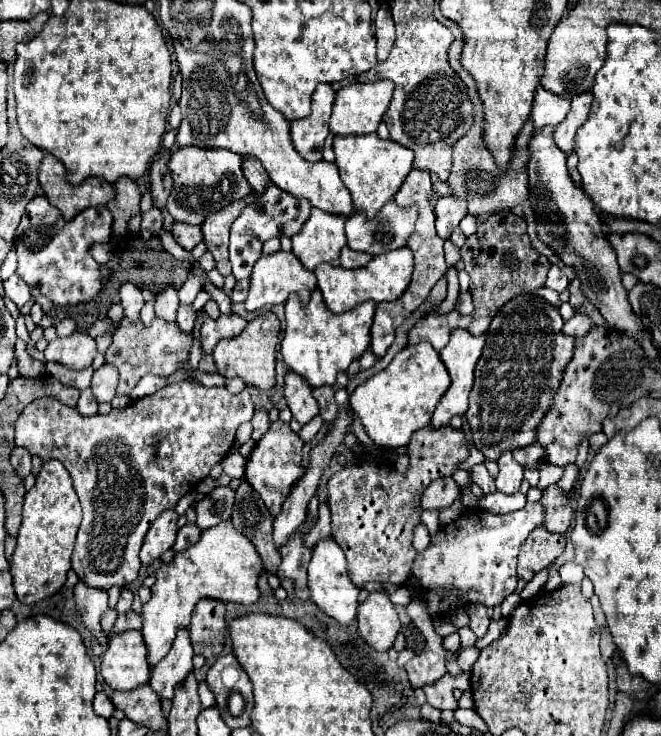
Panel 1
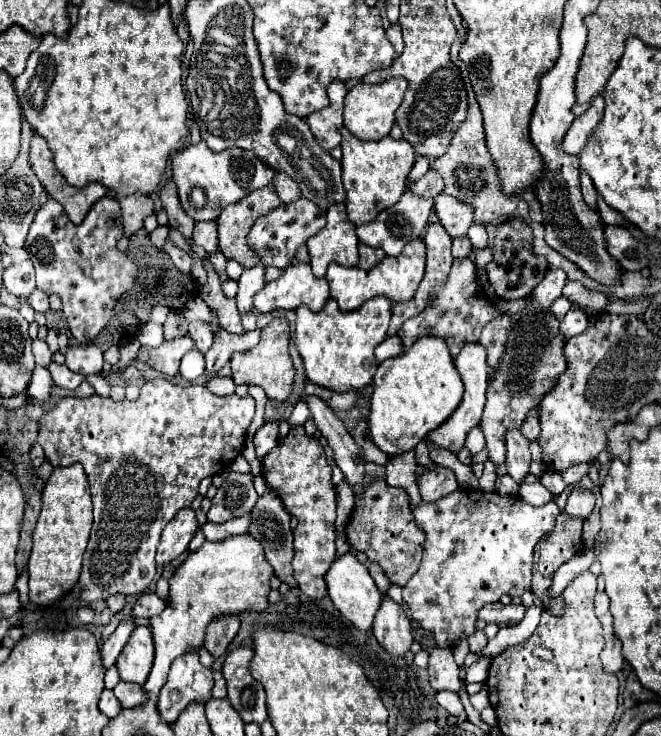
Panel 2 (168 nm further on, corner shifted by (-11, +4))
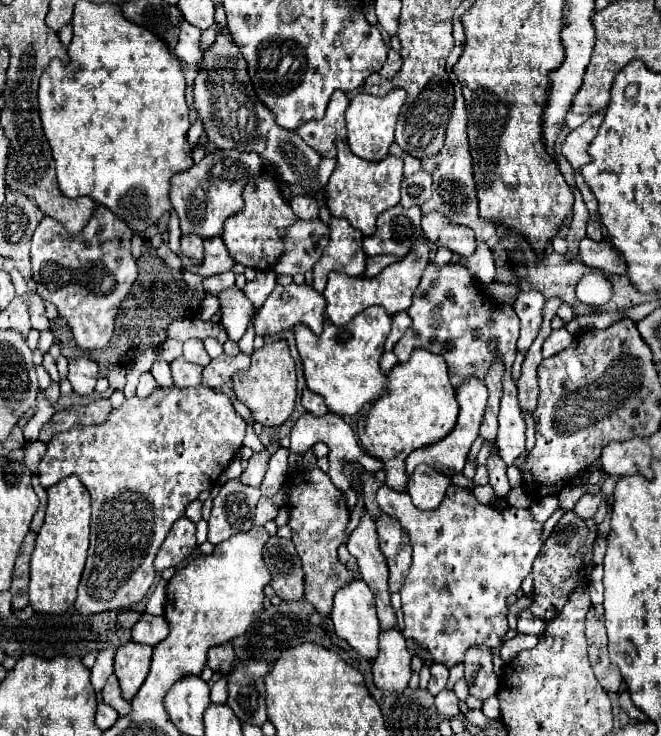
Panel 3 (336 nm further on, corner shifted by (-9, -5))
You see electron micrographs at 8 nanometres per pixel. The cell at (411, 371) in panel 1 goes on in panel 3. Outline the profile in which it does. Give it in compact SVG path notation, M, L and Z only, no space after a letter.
M416 348L408 362L396 364L388 372L388 392L382 394L367 415L359 420L357 433L364 450L380 458L386 470L386 486L406 492L408 474L404 472L406 456L422 446L442 440L456 424L458 402L448 380L448 366L442 356Z

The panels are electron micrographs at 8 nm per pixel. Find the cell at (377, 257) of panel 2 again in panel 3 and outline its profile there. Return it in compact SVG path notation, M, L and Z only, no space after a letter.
M368 256L366 258L366 272L364 276L374 278L376 274L380 274L386 266L390 266L394 260L398 260L396 256Z

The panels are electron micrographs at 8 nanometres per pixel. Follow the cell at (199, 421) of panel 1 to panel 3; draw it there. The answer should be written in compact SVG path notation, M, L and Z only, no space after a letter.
M170 386L170 388L156 388L148 398L130 398L126 400L118 410L112 410L108 420L104 424L92 424L92 426L74 426L66 432L60 432L56 434L50 442L48 442L48 450L46 450L46 456L42 458L40 462L40 482L44 488L50 488L52 484L60 482L62 478L74 474L80 478L80 482L88 488L90 496L92 496L92 532L90 532L90 548L88 548L88 560L86 560L86 568L84 568L84 574L82 574L82 580L80 580L80 586L78 586L78 598L76 598L76 610L84 616L88 614L100 614L100 612L106 612L106 610L126 610L130 608L132 604L138 604L148 588L152 586L154 582L154 556L160 548L160 544L164 542L164 538L168 536L172 524L184 516L184 510L186 506L198 498L198 494L202 490L210 490L220 474L228 468L228 464L232 462L232 458L238 454L238 450L242 448L242 440L244 440L244 434L246 434L246 420L234 410L230 398L222 392L214 392L212 388L206 388L206 386L194 386L194 388L176 388L176 386Z

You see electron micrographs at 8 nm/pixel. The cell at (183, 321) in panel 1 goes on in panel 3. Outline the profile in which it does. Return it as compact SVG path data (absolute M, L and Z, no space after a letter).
M196 338L184 342L184 358L198 366L208 366L208 362L210 362L210 356L208 356L202 340L196 340Z

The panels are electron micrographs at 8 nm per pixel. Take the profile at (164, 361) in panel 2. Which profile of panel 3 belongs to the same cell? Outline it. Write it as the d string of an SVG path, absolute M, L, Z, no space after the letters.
M184 356L176 358L176 360L170 364L170 370L172 370L174 386L178 386L178 388L198 386L200 380L202 380L202 368L196 366L196 364L190 364Z

